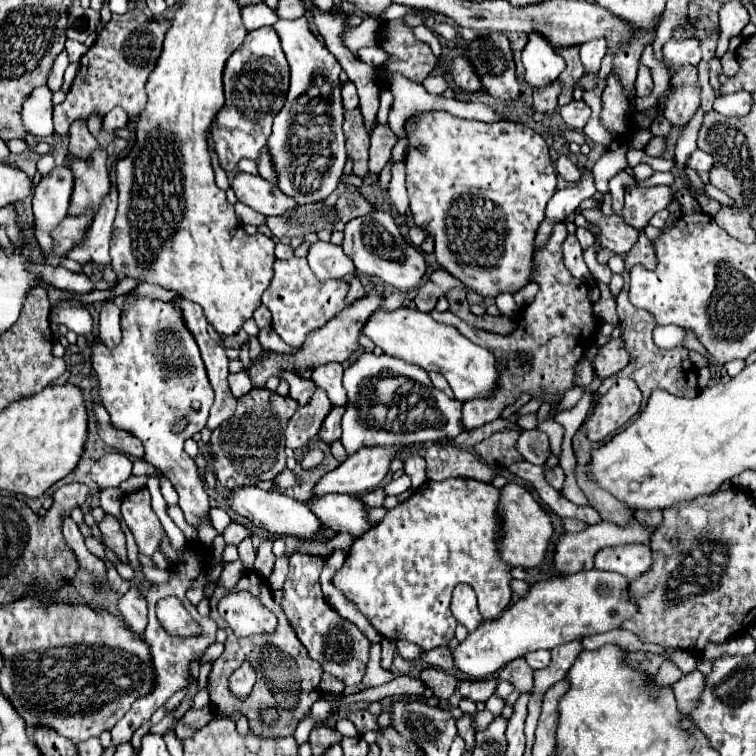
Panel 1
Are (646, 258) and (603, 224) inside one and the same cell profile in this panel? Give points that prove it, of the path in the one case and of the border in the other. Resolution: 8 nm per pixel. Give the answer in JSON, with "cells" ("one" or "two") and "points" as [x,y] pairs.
{"cells":"two","points":[[624,257],[631,251],[631,248],[635,245],[635,242],[637,242],[638,231]]}

